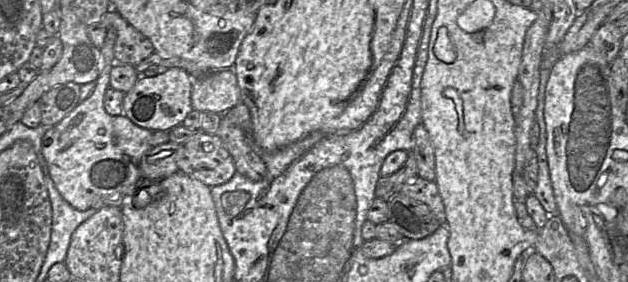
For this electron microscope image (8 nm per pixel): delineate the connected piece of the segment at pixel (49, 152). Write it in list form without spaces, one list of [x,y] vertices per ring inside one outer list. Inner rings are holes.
[[[108,28],[100,49],[101,71],[93,92],[58,124],[50,127],[42,140],[42,155],[49,176],[61,196],[80,211],[88,210],[94,202],[121,208],[127,195],[140,192],[140,162],[152,147],[150,137],[153,131],[135,125],[124,114],[112,116],[104,109],[105,93],[110,87],[110,72],[115,64],[115,40],[115,30]]]

